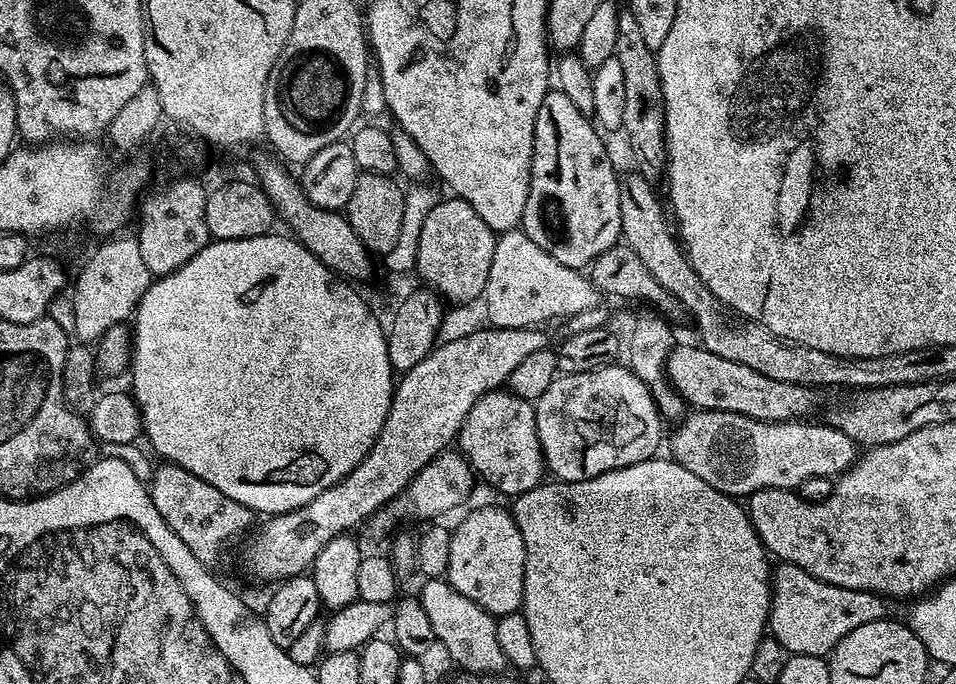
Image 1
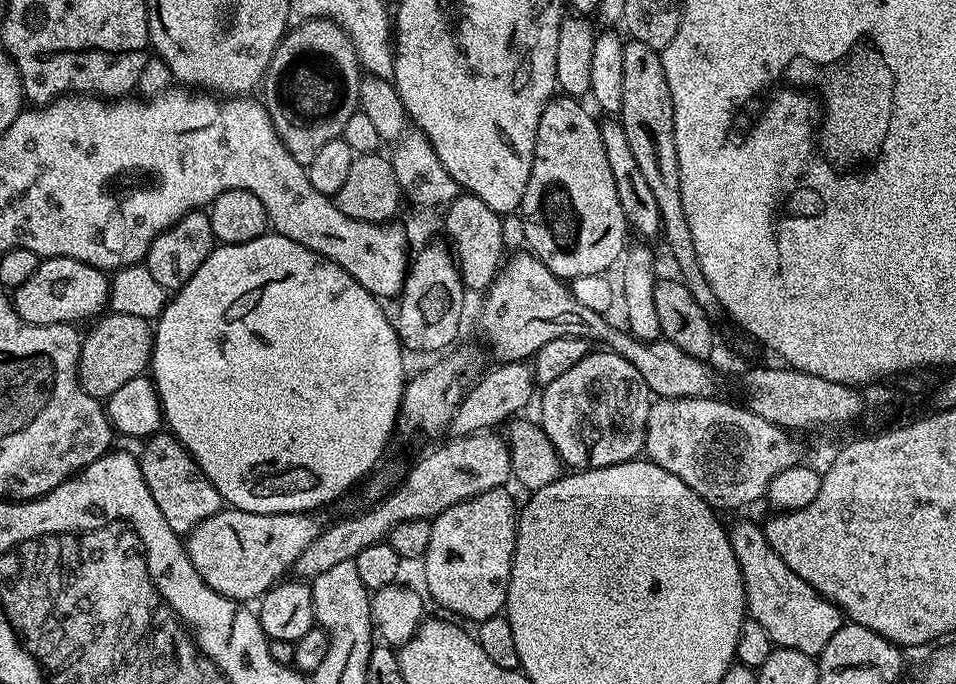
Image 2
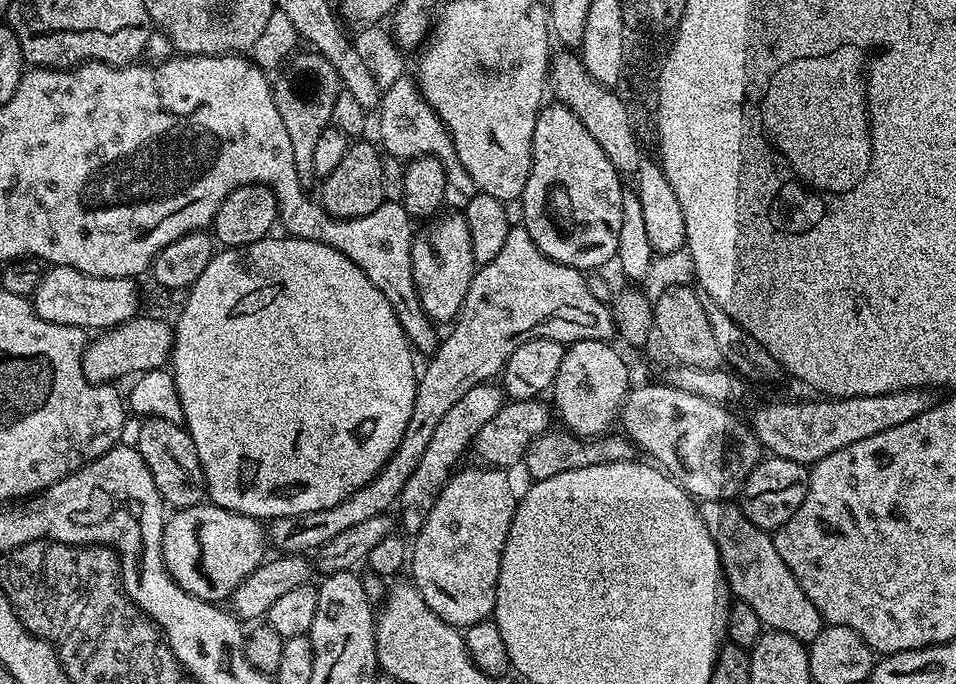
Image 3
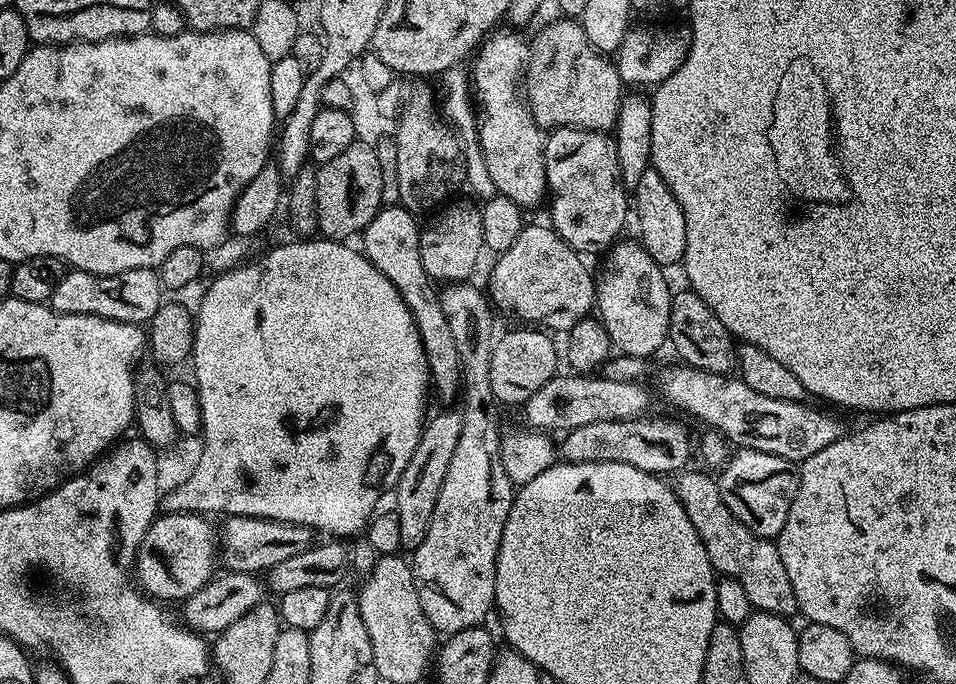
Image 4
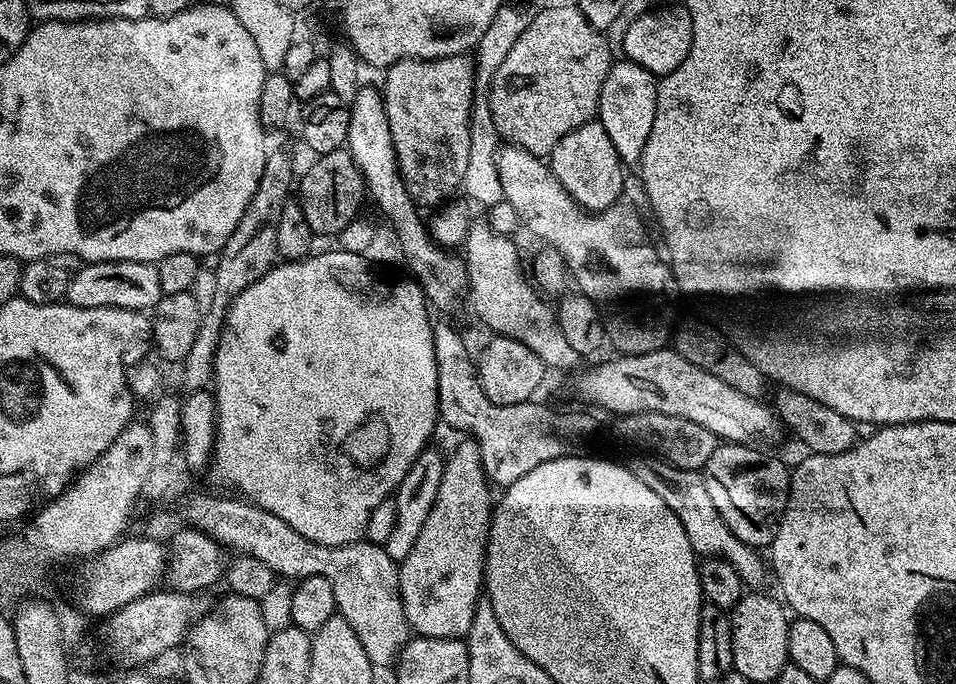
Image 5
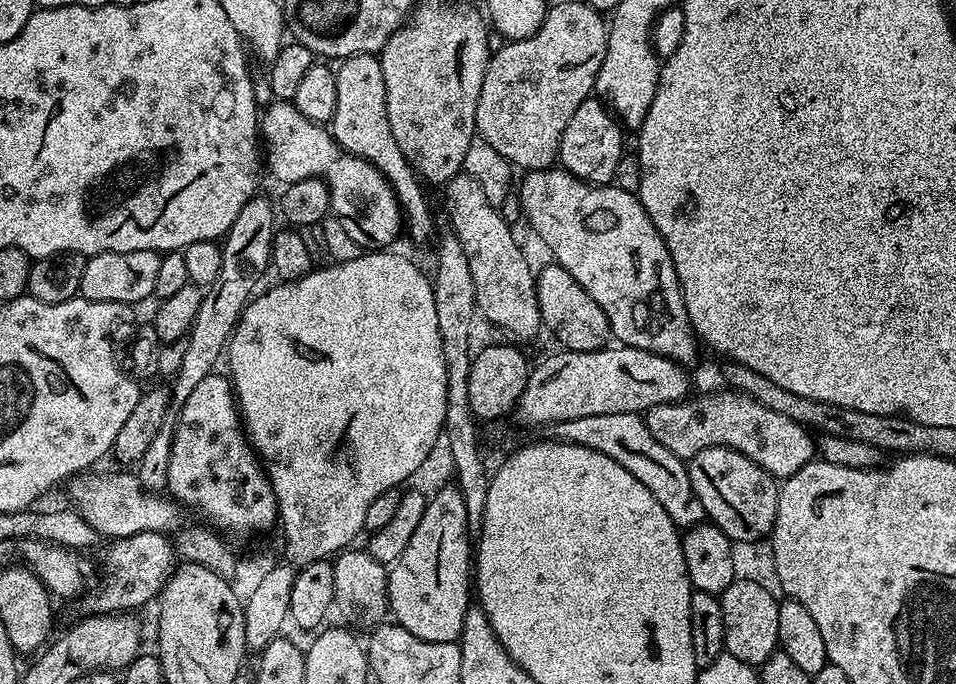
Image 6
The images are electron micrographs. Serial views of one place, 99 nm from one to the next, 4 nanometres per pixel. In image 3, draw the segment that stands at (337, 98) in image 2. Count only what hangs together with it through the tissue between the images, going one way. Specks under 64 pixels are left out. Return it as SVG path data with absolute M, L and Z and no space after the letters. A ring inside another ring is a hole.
M312 50L306 54L293 55L279 71L277 80L273 81L273 96L278 112L285 123L286 132L293 147L295 169L301 185L310 188L315 185L317 175L314 170L315 143L322 130L331 125L334 102L342 91L340 75L323 55Z

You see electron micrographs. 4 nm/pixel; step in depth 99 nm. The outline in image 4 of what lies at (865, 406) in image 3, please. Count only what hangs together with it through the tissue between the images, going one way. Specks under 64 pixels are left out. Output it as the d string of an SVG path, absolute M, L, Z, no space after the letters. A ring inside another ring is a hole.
M687 366L677 367L665 374L660 384L661 394L674 407L708 424L704 426L719 432L729 445L737 449L753 448L778 458L802 462L818 454L818 450L826 450L826 446L845 435L846 428L840 425L838 417L811 408L811 403L766 398L766 394L750 390L744 380L732 374L720 375Z

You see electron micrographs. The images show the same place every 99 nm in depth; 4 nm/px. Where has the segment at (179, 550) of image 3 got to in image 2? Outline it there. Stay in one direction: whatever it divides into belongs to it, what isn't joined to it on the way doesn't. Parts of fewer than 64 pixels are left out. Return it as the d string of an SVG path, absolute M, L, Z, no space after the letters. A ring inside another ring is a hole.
M228 506L187 533L188 557L206 586L231 600L252 602L287 577L295 569L298 554L320 537L322 523L316 516L312 512L258 514Z

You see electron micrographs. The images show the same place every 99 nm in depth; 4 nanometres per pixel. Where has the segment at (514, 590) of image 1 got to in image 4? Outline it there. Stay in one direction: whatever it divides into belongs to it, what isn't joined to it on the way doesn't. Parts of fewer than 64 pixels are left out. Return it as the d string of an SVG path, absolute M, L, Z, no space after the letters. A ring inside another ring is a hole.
M472 282L449 283L440 292L442 314L448 316L450 331L454 334L454 342L458 346L460 374L462 377L462 400L464 408L460 412L462 418L462 434L458 434L458 446L454 446L454 454L450 457L450 470L446 470L446 482L442 482L442 490L438 494L438 506L434 506L434 518L430 518L430 530L426 530L426 538L422 538L422 546L411 553L410 563L414 574L414 586L418 590L418 602L422 602L422 610L430 622L430 626L440 634L461 632L485 623L488 611L493 611L496 603L496 559L498 546L502 542L502 530L506 526L506 518L512 509L514 485L506 474L500 457L500 412L494 390L490 390L490 354L494 343L492 336L493 307L483 291L480 292Z

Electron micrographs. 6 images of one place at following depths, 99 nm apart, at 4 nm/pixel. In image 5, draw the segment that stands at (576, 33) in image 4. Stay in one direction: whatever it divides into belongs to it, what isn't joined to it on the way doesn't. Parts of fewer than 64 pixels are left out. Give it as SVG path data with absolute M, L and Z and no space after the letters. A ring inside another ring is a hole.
M575 3L544 8L529 19L526 30L522 30L518 42L510 46L510 54L506 54L502 66L498 66L492 75L491 85L486 92L496 133L501 141L516 144L535 156L548 158L554 146L558 146L566 134L578 130L578 126L589 123L597 115L602 82L606 82L606 74L614 63L612 48L604 36L607 35L601 29L586 22Z

